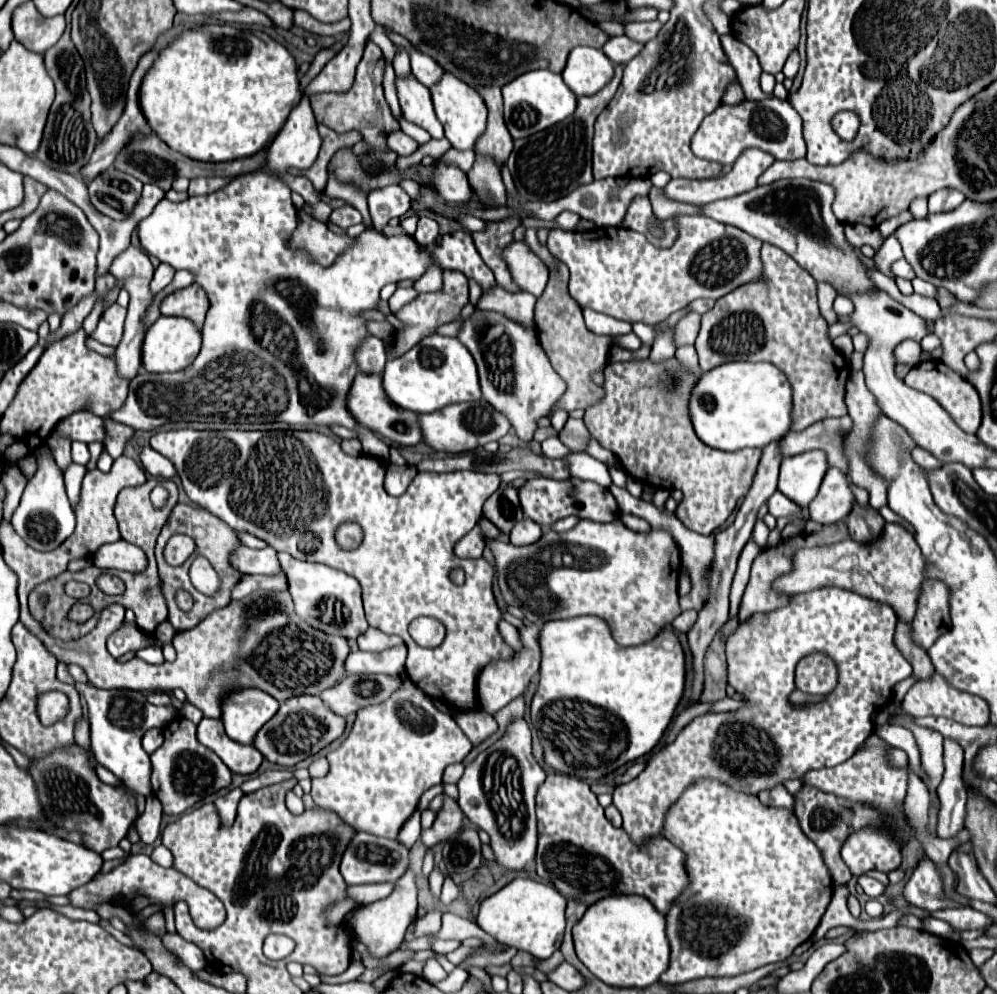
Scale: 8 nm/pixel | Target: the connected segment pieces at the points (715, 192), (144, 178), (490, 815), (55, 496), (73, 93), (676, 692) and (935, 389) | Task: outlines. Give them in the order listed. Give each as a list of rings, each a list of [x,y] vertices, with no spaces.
[[[747,149],[741,153],[741,157],[735,161],[733,169],[717,179],[703,179],[703,181],[691,181],[691,179],[671,179],[665,185],[665,193],[667,197],[675,199],[675,201],[683,201],[683,203],[693,203],[693,205],[703,205],[703,203],[711,203],[717,199],[725,199],[725,197],[735,197],[741,193],[747,193],[749,189],[755,189],[759,183],[757,179],[761,177],[761,173],[773,165],[775,157],[761,151],[761,149]]]
[[[157,135],[151,137],[137,137],[133,139],[117,157],[115,167],[119,171],[125,171],[129,175],[133,175],[135,179],[139,179],[141,183],[155,183],[161,189],[169,191],[171,189],[171,181],[175,177],[187,177],[187,179],[195,179],[195,177],[235,177],[241,173],[251,173],[253,169],[257,169],[261,165],[263,153],[257,153],[253,157],[241,159],[241,161],[225,161],[225,163],[203,163],[203,161],[193,161],[191,157],[185,157],[173,149],[169,149],[169,145],[165,145],[165,141],[161,141]]]
[[[515,719],[505,737],[493,743],[489,749],[477,755],[477,759],[465,767],[459,779],[459,805],[463,813],[491,837],[491,849],[495,863],[503,871],[523,871],[535,859],[537,849],[537,817],[535,817],[535,793],[545,781],[543,767],[531,753],[531,731],[523,719]]]
[[[45,445],[39,447],[35,451],[37,455],[37,473],[33,475],[33,479],[27,483],[21,503],[13,513],[11,525],[17,531],[17,535],[33,549],[37,551],[53,551],[57,549],[73,531],[75,531],[75,513],[71,509],[71,503],[67,499],[65,493],[65,485],[63,485],[63,475],[59,471],[59,467],[55,465],[53,459],[43,455]]]
[[[67,27],[65,35],[57,41],[57,45],[47,49],[45,55],[43,55],[47,73],[55,81],[57,97],[55,97],[53,107],[49,111],[49,119],[47,119],[47,125],[45,125],[41,145],[39,145],[37,153],[33,153],[31,157],[37,157],[39,161],[49,165],[51,169],[61,169],[65,173],[77,175],[87,165],[87,161],[89,161],[89,157],[95,149],[97,137],[95,137],[95,131],[91,127],[91,113],[89,113],[91,97],[89,97],[89,91],[85,89],[87,81],[85,81],[83,59],[75,49],[75,45],[69,37],[69,31],[71,29]]]
[[[581,615],[575,619],[545,623],[539,635],[539,645],[543,653],[541,679],[531,701],[531,719],[539,729],[545,761],[555,771],[585,781],[599,781],[629,761],[651,753],[667,731],[685,691],[685,653],[671,629],[661,629],[653,641],[623,647],[613,639],[611,627],[605,619]]]
[[[919,363],[907,373],[905,383],[917,391],[925,391],[933,399],[939,401],[941,407],[949,411],[949,415],[955,419],[955,423],[965,431],[965,433],[977,433],[981,425],[981,399],[977,389],[969,385],[969,381],[959,378],[959,375],[945,364]]]

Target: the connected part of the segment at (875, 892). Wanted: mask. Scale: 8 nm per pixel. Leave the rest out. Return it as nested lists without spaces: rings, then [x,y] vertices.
[[[861,875],[861,877],[857,879],[857,883],[863,887],[863,891],[865,891],[871,899],[877,899],[879,895],[885,893],[885,885],[883,885],[881,881],[877,881],[877,879],[871,879],[871,877]]]

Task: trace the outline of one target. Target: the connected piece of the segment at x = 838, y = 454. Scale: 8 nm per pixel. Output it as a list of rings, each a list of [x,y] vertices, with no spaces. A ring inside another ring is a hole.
[[[851,417],[823,419],[813,423],[803,431],[791,431],[785,439],[779,441],[779,451],[783,457],[793,457],[805,451],[823,449],[827,453],[829,465],[839,467],[847,473],[847,463],[843,457],[843,437],[851,429]]]

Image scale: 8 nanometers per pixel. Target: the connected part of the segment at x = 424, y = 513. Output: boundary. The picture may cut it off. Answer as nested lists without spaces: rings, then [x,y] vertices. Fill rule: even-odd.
[[[179,429],[179,431],[159,431],[151,437],[151,447],[155,451],[159,451],[161,455],[165,455],[177,469],[179,477],[181,477],[181,483],[183,483],[183,489],[185,493],[189,495],[189,499],[193,503],[197,503],[199,507],[207,509],[209,513],[213,513],[215,517],[219,517],[221,521],[225,521],[233,531],[245,531],[245,533],[251,533],[259,539],[263,539],[267,545],[271,545],[273,549],[277,551],[285,551],[289,555],[293,555],[295,559],[303,559],[303,561],[315,561],[315,563],[325,563],[329,567],[335,567],[335,569],[341,569],[349,575],[353,575],[359,583],[361,583],[361,589],[363,589],[363,607],[365,607],[365,615],[367,615],[367,621],[371,627],[377,627],[379,631],[383,633],[389,633],[389,635],[399,635],[407,649],[409,649],[409,655],[407,655],[407,675],[409,679],[425,693],[429,695],[431,699],[437,699],[437,701],[443,701],[459,711],[473,711],[477,709],[477,671],[485,669],[485,665],[489,665],[491,661],[499,661],[499,659],[509,659],[513,657],[513,649],[503,641],[497,625],[499,621],[503,619],[503,611],[499,609],[497,601],[495,601],[495,595],[493,595],[493,577],[495,577],[495,567],[485,561],[483,557],[479,559],[459,559],[455,553],[453,553],[453,545],[457,543],[459,537],[463,537],[465,533],[469,533],[479,517],[481,517],[481,507],[485,503],[485,499],[499,489],[499,477],[497,475],[489,475],[489,473],[479,473],[479,471],[453,471],[453,473],[417,473],[413,483],[407,487],[407,491],[399,497],[393,497],[389,495],[385,489],[383,489],[383,477],[385,477],[385,471],[387,471],[387,463],[383,459],[377,459],[373,455],[347,455],[343,449],[341,449],[341,443],[335,439],[335,437],[329,437],[329,435],[323,435],[319,431],[293,431],[293,429],[287,429],[287,431],[193,431],[193,429]],[[341,523],[357,523],[361,529],[363,529],[363,541],[359,543],[357,549],[341,549],[335,541],[335,531]],[[455,567],[463,567],[465,569],[465,585],[453,585],[451,579],[449,579],[449,571],[455,569]],[[421,615],[429,615],[429,617],[435,617],[439,619],[441,623],[445,623],[447,627],[447,635],[445,635],[445,641],[437,647],[437,649],[423,649],[419,647],[411,635],[407,633],[407,627],[409,623],[415,619],[415,617],[421,617]]]

